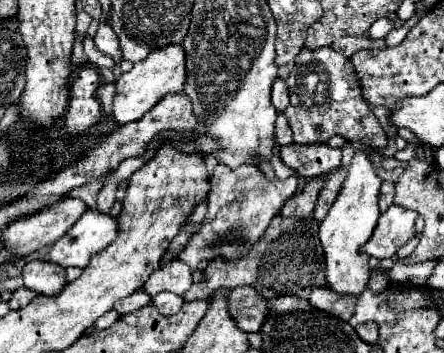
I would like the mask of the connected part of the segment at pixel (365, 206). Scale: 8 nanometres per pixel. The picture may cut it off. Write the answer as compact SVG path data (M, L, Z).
M356 151L354 159L348 167L346 181L328 215L320 223L320 243L326 257L326 287L336 291L338 295L360 297L370 279L368 255L362 253L362 245L372 237L376 221L380 217L378 211L378 191L382 179L376 175L374 165L370 163L366 151Z

